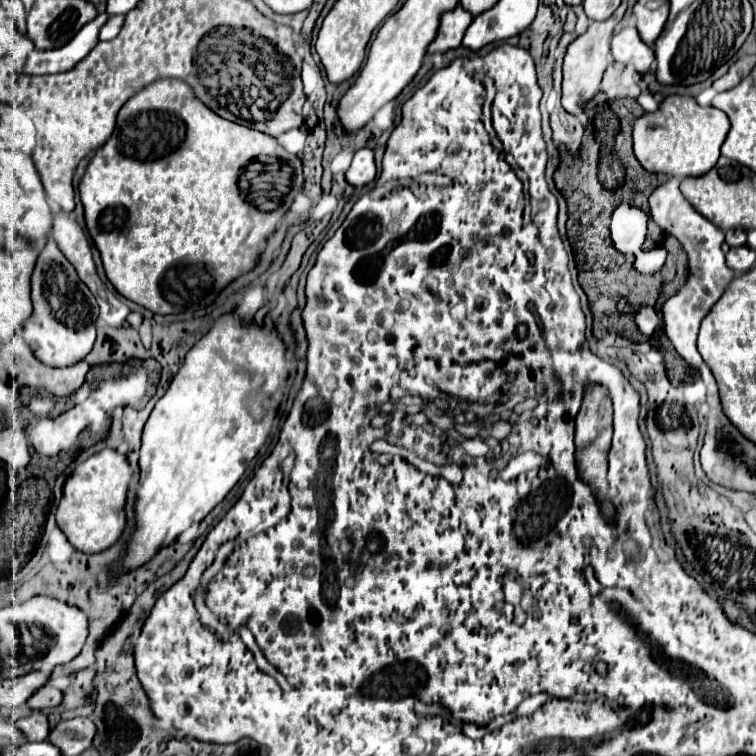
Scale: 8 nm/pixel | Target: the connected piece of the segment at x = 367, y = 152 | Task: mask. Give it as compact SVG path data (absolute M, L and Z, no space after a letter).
M359 149L353 157L353 163L347 171L347 183L353 187L363 187L367 183L371 183L375 179L375 159L373 159L373 151L371 149Z

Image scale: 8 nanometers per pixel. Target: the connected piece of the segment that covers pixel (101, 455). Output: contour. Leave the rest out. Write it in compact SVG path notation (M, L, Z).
M101 449L77 465L63 487L63 499L57 509L57 525L75 549L83 553L101 553L119 541L127 527L125 501L131 477L133 471L127 457L115 449Z

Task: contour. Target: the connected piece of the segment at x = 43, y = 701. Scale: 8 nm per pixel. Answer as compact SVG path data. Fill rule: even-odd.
M45 685L45 689L39 689L39 691L29 699L29 705L31 705L33 709L51 709L51 707L57 707L61 701L63 701L63 691L57 689L57 687Z

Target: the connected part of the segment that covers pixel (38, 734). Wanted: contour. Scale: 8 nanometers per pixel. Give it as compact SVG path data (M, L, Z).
M33 711L29 717L15 721L15 725L23 731L27 741L45 741L49 735L49 719L41 711Z

